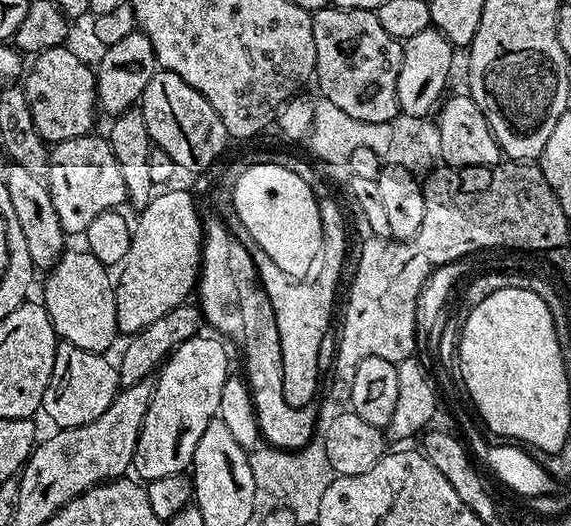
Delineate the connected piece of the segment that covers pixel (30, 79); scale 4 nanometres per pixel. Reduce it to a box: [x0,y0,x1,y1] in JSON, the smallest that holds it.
[23,45,98,144]

